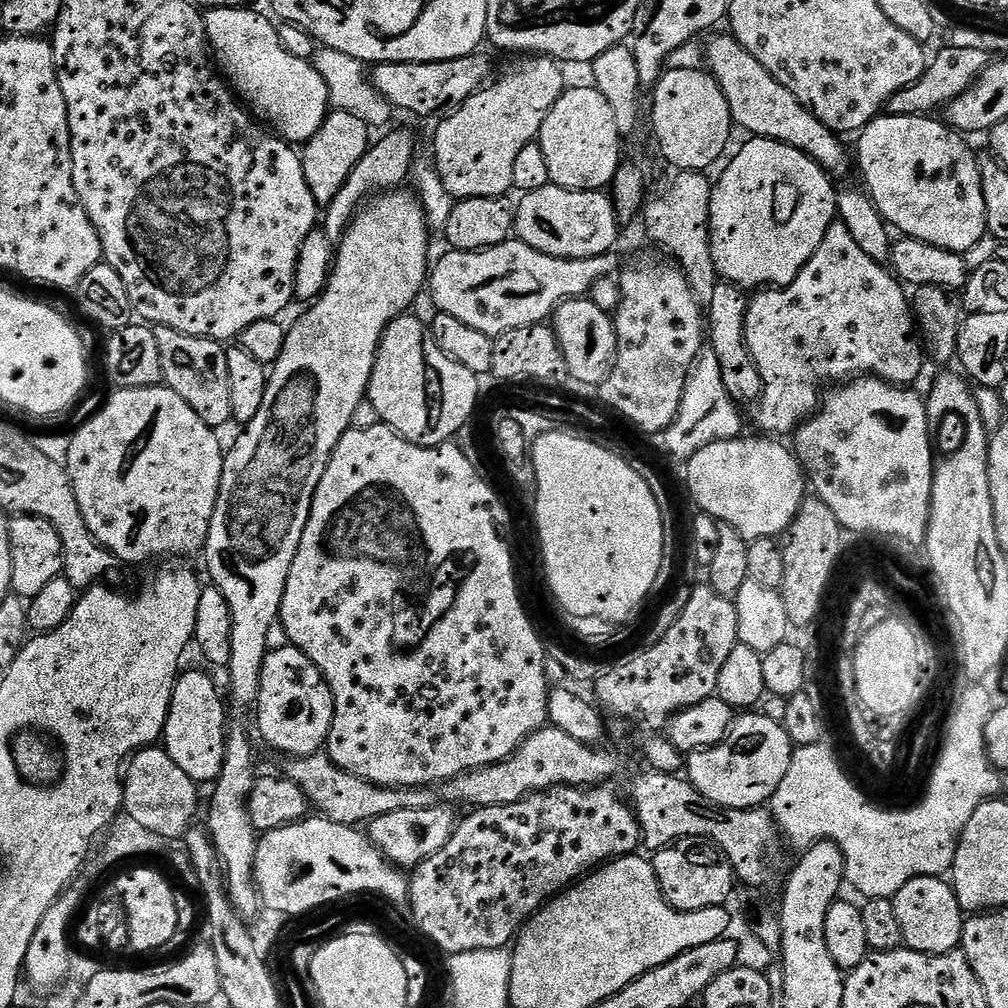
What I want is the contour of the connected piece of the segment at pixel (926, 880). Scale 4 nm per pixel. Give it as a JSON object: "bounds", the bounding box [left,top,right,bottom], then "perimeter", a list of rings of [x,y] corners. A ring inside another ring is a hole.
{"bounds":[891,876,966,956],"perimeter":[[[916,876],[891,899],[894,914],[902,925],[903,947],[931,956],[950,954],[960,948],[966,913],[947,879],[939,876]]]}

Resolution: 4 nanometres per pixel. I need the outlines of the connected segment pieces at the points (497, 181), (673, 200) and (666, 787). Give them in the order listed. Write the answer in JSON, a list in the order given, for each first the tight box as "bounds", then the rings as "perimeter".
[{"bounds":[434,54,566,201],"perimeter":[[[539,54],[521,60],[524,61],[517,72],[481,88],[461,108],[435,125],[434,167],[453,201],[507,197],[507,192],[513,191],[514,161],[524,147],[539,137],[548,111],[566,91],[565,69],[557,61]]]},{"bounds":[642,172,722,306],"perimeter":[[[704,172],[675,173],[672,185],[661,196],[647,201],[642,209],[644,228],[656,244],[665,248],[663,251],[684,272],[686,282],[701,306],[706,306],[714,298],[714,286],[722,283],[718,270],[714,266],[714,250],[710,248],[710,200],[712,198],[711,179],[707,180]]]},{"bounds":[630,770,782,888],"perimeter":[[[644,770],[644,773],[633,782],[630,804],[635,811],[637,822],[640,823],[643,847],[645,849],[648,847],[649,853],[655,854],[661,848],[689,838],[710,838],[711,843],[726,853],[729,862],[732,863],[732,871],[743,883],[745,880],[750,887],[760,888],[763,884],[775,882],[776,859],[780,856],[782,840],[778,835],[775,820],[767,811],[760,808],[720,808],[718,805],[710,803],[702,794],[698,794],[696,787],[689,784],[687,779],[676,774],[667,776],[651,770]]]}]

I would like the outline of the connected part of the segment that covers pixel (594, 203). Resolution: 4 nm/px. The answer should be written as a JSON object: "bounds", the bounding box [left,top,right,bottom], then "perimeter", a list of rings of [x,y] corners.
{"bounds":[515,183,621,260],"perimeter":[[[550,183],[542,190],[523,193],[515,205],[515,239],[542,254],[563,260],[585,260],[606,256],[613,251],[620,236],[621,221],[611,195],[603,191],[575,192]]]}

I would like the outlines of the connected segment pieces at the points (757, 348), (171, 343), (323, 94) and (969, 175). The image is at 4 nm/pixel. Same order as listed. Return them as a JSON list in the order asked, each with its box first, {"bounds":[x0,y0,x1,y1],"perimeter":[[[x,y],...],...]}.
[{"bounds":[744,222,926,438],"perimeter":[[[843,222],[830,226],[820,249],[787,288],[757,291],[748,301],[744,323],[748,349],[764,383],[764,393],[755,405],[756,424],[761,428],[757,429],[776,438],[784,438],[787,432],[788,435],[795,433],[820,407],[823,384],[869,375],[888,384],[915,385],[915,380],[924,372],[926,357],[909,293],[904,291],[905,285],[885,265],[858,247]]]},{"bounds":[155,327,232,430],"perimeter":[[[157,327],[155,334],[158,354],[162,358],[163,383],[173,388],[202,422],[217,430],[223,429],[223,424],[232,420],[230,366],[225,345],[218,340],[182,334],[169,328]]]},{"bounds":[204,7,329,146],"perimeter":[[[251,7],[207,9],[204,29],[209,49],[235,95],[265,125],[275,129],[280,139],[293,146],[303,146],[318,134],[329,114],[328,87],[311,60],[294,58],[294,54],[282,46],[277,25],[252,11]]]},{"bounds":[854,114,988,254],"perimeter":[[[881,114],[875,120],[871,120],[865,128],[860,129],[856,144],[856,152],[854,148],[854,156],[860,159],[860,172],[864,175],[863,183],[866,185],[866,191],[871,196],[872,201],[876,203],[876,208],[888,221],[889,225],[897,233],[903,234],[905,237],[913,240],[921,240],[930,246],[938,246],[942,250],[950,250],[951,252],[959,252],[961,254],[968,252],[970,246],[974,246],[974,242],[978,242],[986,235],[988,231],[988,223],[986,222],[986,202],[982,198],[982,182],[980,181],[980,166],[978,163],[977,153],[972,153],[972,148],[967,144],[965,137],[961,133],[953,130],[947,123],[932,120],[931,115],[927,116],[889,116]]]}]

